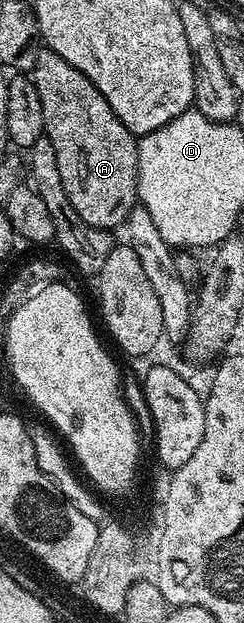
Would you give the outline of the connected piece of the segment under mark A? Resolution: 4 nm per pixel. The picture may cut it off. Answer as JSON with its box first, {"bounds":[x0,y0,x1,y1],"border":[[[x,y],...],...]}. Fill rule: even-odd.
{"bounds":[32,49,138,204],"border":[[[43,49],[36,60],[32,71],[32,79],[37,95],[43,105],[45,138],[52,140],[52,148],[56,148],[56,165],[60,168],[60,178],[66,178],[64,192],[71,198],[120,198],[125,204],[138,202],[138,138],[124,124],[120,124],[120,116],[112,112],[108,100],[80,72],[80,68],[72,68],[64,56],[56,56],[56,52]]]}

